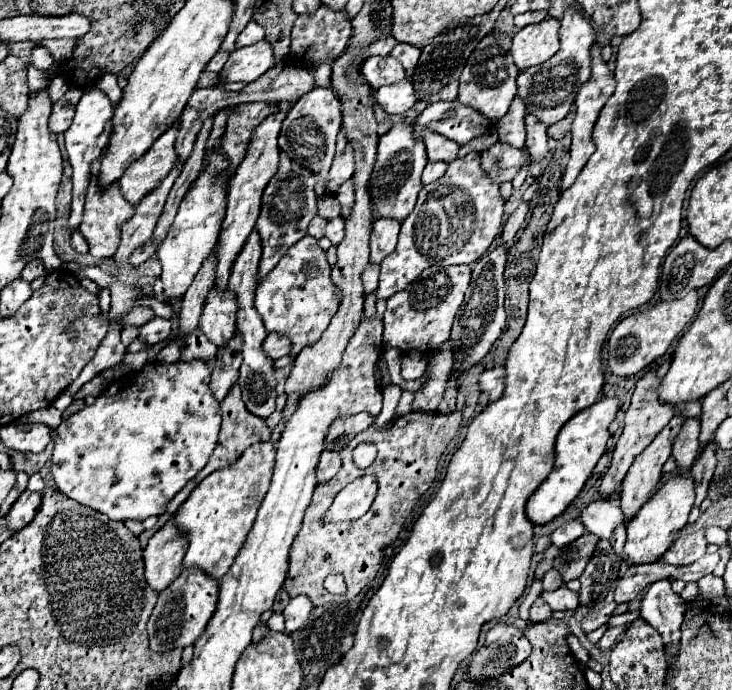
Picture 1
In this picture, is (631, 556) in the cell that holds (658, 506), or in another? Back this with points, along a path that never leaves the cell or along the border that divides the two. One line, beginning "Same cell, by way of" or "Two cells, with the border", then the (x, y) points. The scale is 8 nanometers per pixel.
Same cell, by way of (649, 541)

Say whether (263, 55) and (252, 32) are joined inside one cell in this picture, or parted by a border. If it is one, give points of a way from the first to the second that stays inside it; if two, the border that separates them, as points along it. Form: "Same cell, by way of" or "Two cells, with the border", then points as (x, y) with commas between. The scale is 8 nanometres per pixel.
Two cells, with the border (236, 48), (250, 47), (251, 45), (254, 45), (255, 43), (258, 43), (259, 41), (262, 41), (264, 38), (266, 38)

